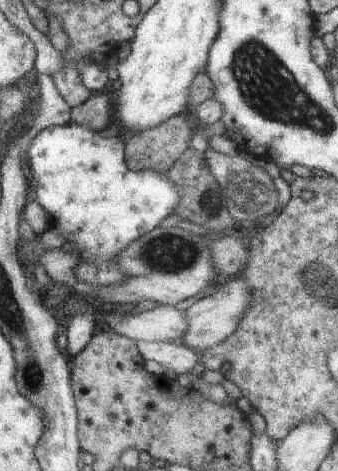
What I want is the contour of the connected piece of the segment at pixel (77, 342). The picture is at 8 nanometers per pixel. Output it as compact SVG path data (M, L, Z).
M87 302L86 305L90 310L84 311L83 315L73 315L71 317L71 323L67 328L68 343L63 352L70 362L87 346L87 343L90 341L91 333L97 329L95 320L92 317L95 310L93 310Z

